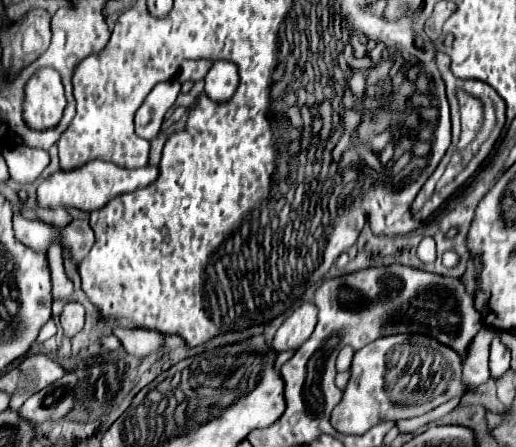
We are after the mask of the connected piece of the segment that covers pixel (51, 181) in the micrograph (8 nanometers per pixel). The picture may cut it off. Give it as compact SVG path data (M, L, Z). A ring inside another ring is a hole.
M91 160L91 162L83 164L81 168L75 168L69 172L59 170L55 174L51 174L47 180L43 180L37 188L37 206L41 206L41 208L71 206L71 208L79 208L85 212L93 212L93 210L99 210L101 206L105 206L109 200L113 200L119 194L133 192L137 188L145 188L145 186L153 184L157 180L157 176L159 176L159 166L125 170L125 168L117 168L111 162Z

